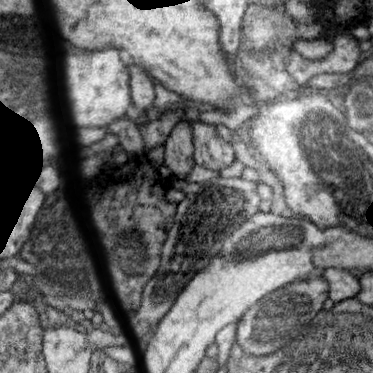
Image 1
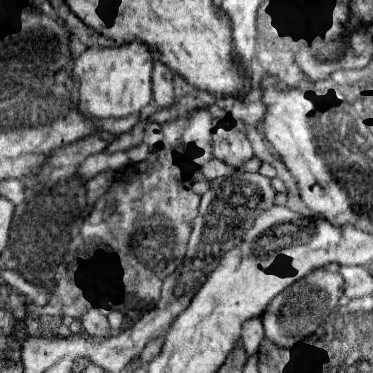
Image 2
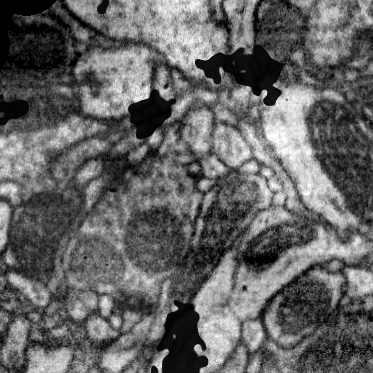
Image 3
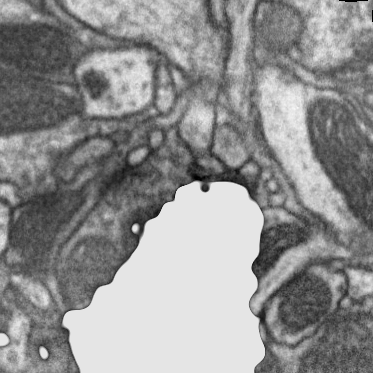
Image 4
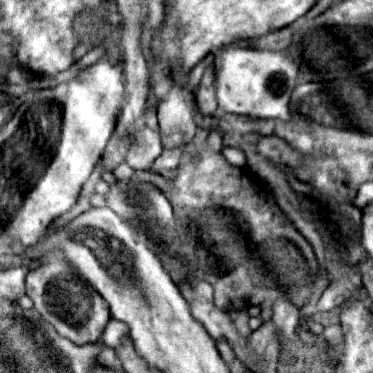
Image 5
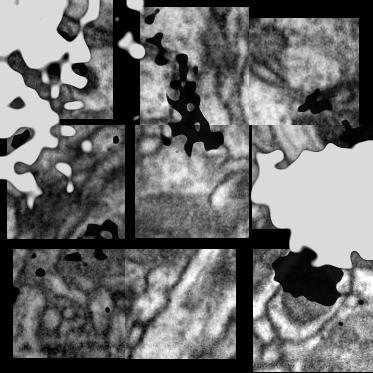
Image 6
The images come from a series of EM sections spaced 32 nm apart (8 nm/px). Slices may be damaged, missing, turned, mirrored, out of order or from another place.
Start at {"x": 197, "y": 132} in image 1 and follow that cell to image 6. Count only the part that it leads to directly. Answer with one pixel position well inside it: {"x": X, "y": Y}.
{"x": 239, "y": 144}

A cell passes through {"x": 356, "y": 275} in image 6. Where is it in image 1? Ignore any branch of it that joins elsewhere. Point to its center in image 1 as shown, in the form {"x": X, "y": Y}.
{"x": 345, "y": 286}

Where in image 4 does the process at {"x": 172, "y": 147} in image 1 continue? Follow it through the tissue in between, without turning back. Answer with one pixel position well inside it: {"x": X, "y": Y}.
{"x": 197, "y": 127}

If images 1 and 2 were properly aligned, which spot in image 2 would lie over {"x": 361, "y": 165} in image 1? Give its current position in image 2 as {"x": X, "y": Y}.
{"x": 372, "y": 162}

